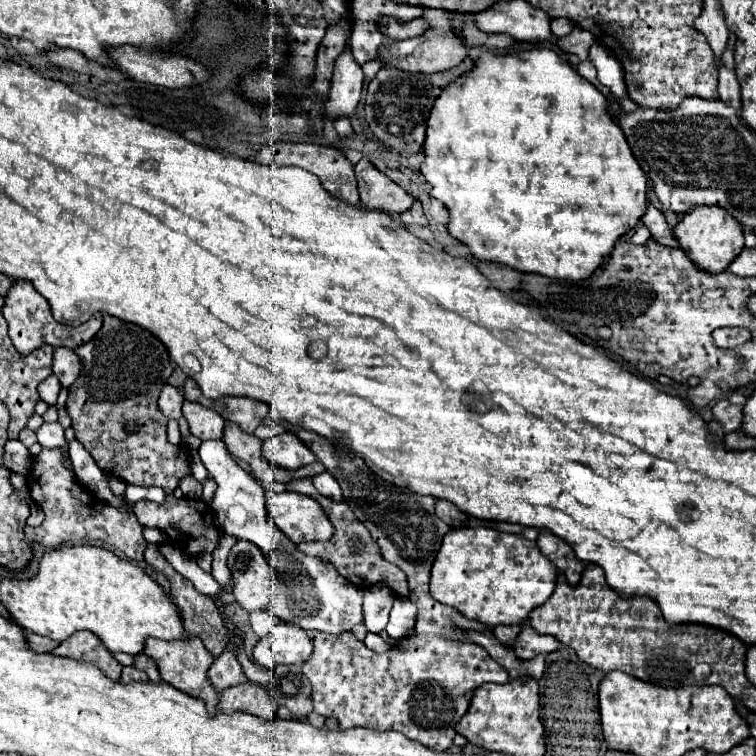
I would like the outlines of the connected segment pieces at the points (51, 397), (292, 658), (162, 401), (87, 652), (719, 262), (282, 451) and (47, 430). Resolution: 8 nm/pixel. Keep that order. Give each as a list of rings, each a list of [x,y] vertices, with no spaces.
[[[49,375],[45,381],[39,383],[39,397],[41,401],[45,401],[47,405],[55,405],[57,403],[57,395],[59,395],[59,389],[61,389],[61,383],[57,381],[55,375]]]
[[[277,623],[271,633],[263,639],[253,649],[253,659],[267,667],[273,669],[275,665],[295,665],[295,663],[305,663],[313,651],[313,643],[307,637],[303,629],[291,627],[287,623]]]
[[[165,385],[161,395],[159,395],[159,409],[165,417],[179,421],[181,419],[181,407],[183,407],[183,395],[179,393],[177,387]]]
[[[89,631],[73,633],[67,641],[59,643],[51,653],[59,657],[71,657],[81,663],[91,663],[99,667],[113,681],[121,677],[123,667],[113,659],[113,655],[103,647],[103,643]]]
[[[695,207],[691,209],[675,227],[673,235],[679,241],[679,247],[689,255],[701,271],[709,273],[723,273],[727,271],[729,263],[743,251],[743,233],[741,225],[721,207]]]
[[[281,433],[263,443],[263,455],[279,467],[299,469],[315,461],[311,449],[293,433]]]
[[[43,423],[39,429],[37,429],[37,439],[39,439],[39,445],[41,447],[47,447],[47,449],[67,449],[67,441],[63,437],[63,427],[60,423]]]

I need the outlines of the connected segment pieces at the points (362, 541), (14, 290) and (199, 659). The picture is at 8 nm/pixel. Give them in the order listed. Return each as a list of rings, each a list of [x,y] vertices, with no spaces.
[[[301,479],[301,481],[293,481],[289,483],[285,489],[289,491],[297,491],[297,493],[305,493],[305,495],[311,495],[315,501],[321,503],[321,507],[325,509],[325,513],[331,517],[331,523],[335,527],[335,533],[333,537],[327,541],[327,543],[301,543],[299,545],[299,551],[307,553],[307,555],[313,555],[313,557],[321,557],[321,559],[327,559],[329,563],[335,565],[335,569],[347,579],[351,581],[353,585],[365,589],[365,587],[371,587],[373,583],[385,583],[387,587],[391,587],[391,591],[397,595],[397,597],[409,597],[409,589],[407,589],[407,579],[405,579],[405,573],[395,567],[393,563],[385,561],[377,543],[371,539],[367,527],[353,515],[353,511],[347,507],[347,505],[333,505],[329,499],[325,499],[323,495],[319,495],[309,483],[311,479]]]
[[[15,281],[15,285],[9,289],[9,295],[5,297],[5,305],[1,311],[3,311],[3,317],[7,319],[7,325],[9,325],[11,343],[19,351],[19,355],[29,355],[31,351],[35,351],[43,343],[47,343],[51,347],[77,349],[79,345],[93,339],[93,335],[101,329],[101,323],[103,323],[101,313],[95,313],[87,323],[83,323],[79,327],[69,327],[69,325],[57,323],[51,315],[49,303],[45,301],[45,297],[41,299],[41,295],[33,289],[33,285],[29,281]]]
[[[151,637],[151,639],[147,639],[147,645],[145,645],[143,653],[149,655],[155,661],[163,683],[169,683],[171,687],[205,701],[209,715],[219,713],[219,709],[217,709],[219,693],[209,685],[209,679],[207,679],[207,671],[213,665],[215,659],[209,655],[209,651],[205,651],[201,639],[191,637],[191,639],[183,639],[183,641],[163,641],[163,639],[153,639]]]

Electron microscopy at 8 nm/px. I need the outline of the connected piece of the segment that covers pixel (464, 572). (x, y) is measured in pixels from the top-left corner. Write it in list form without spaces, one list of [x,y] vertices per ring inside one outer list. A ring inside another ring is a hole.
[[[483,525],[463,527],[451,529],[441,543],[431,567],[431,597],[487,627],[523,625],[527,615],[551,597],[555,579],[557,569],[533,541]]]

